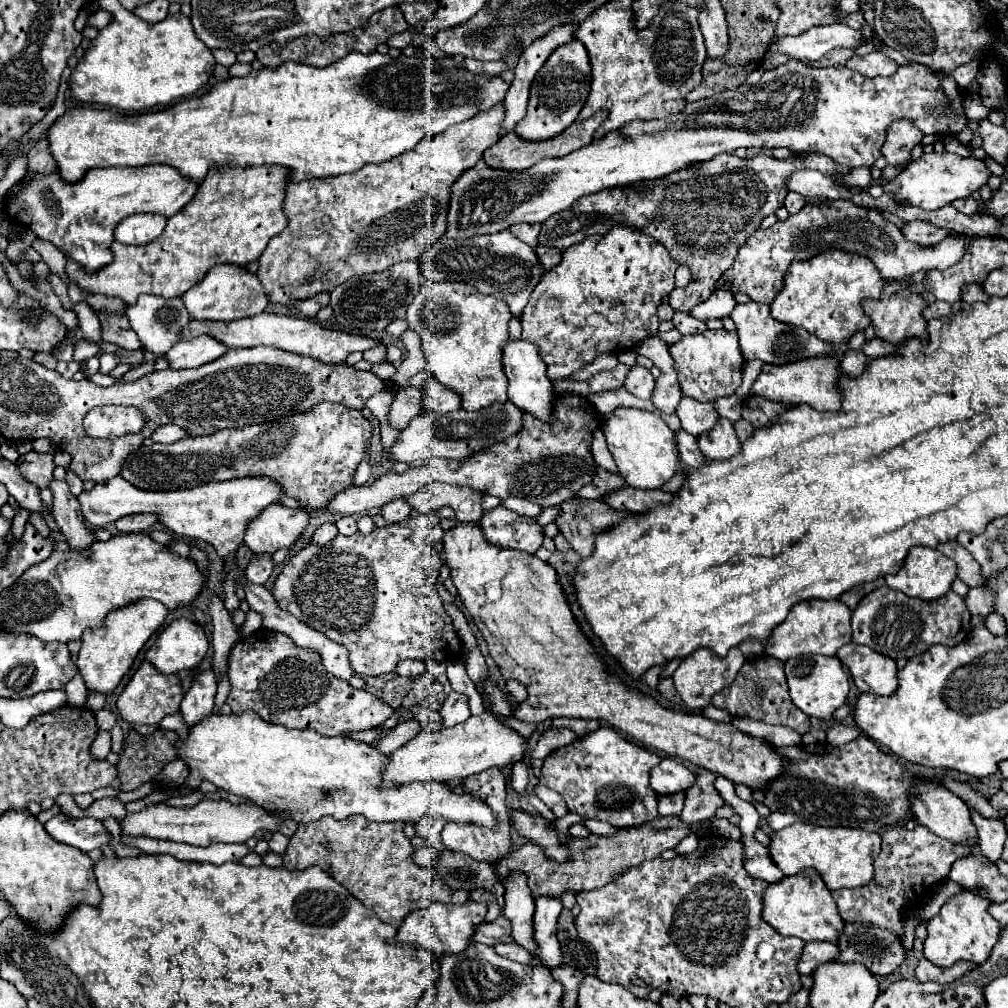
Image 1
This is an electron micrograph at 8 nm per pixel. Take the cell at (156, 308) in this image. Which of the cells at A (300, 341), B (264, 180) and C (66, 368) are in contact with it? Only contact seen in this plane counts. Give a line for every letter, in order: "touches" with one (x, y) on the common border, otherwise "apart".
A: touches (185, 328)
B: touches (154, 295)
C: apart

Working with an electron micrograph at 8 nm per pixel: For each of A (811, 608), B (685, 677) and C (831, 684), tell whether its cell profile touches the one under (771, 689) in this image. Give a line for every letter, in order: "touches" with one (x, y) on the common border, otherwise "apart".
A: touches (774, 658)
B: touches (735, 677)
C: touches (790, 694)

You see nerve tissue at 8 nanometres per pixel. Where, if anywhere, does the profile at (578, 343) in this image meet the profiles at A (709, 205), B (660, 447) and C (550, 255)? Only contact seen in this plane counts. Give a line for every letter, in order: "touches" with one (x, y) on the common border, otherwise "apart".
A: touches (633, 228)
B: apart
C: touches (557, 263)

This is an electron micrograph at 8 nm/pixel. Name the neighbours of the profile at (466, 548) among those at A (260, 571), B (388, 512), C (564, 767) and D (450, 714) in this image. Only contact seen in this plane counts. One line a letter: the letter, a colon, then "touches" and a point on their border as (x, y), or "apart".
A: apart
B: apart
C: touches (630, 739)
D: apart

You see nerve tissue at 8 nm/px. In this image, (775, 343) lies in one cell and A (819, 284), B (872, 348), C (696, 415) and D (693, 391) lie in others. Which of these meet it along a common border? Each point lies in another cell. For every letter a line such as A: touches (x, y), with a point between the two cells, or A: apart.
A: touches (799, 327)
B: apart
C: apart
D: touches (739, 345)

